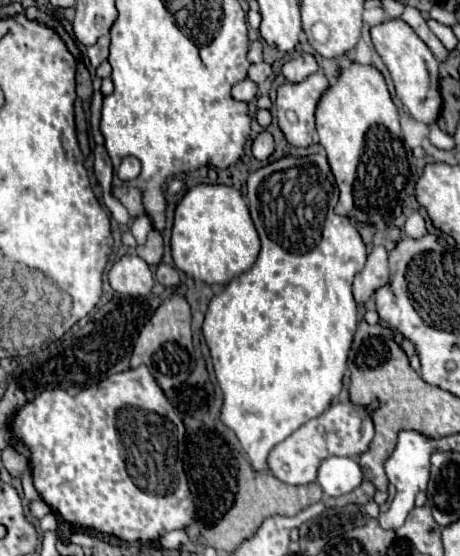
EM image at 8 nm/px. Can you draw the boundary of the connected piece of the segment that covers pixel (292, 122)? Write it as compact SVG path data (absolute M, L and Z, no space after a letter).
M313 73L301 83L285 83L277 89L279 129L293 147L313 145L315 109L327 89L329 81L323 73Z

